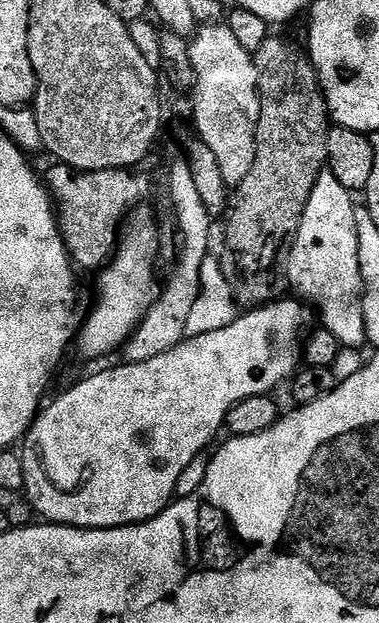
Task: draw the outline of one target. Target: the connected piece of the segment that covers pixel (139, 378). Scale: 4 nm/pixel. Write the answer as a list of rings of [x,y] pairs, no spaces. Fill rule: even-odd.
[[[289,296],[283,302],[271,300],[257,308],[247,309],[239,313],[238,319],[228,328],[220,328],[220,332],[208,332],[204,336],[186,338],[178,346],[156,356],[155,359],[146,360],[143,363],[125,363],[114,366],[111,370],[102,370],[91,378],[75,384],[71,390],[66,390],[50,407],[45,409],[35,418],[30,429],[26,431],[25,438],[20,443],[20,457],[24,468],[24,497],[30,503],[30,509],[39,519],[50,524],[60,526],[77,526],[79,530],[111,530],[117,526],[134,526],[137,522],[146,522],[149,518],[155,518],[162,510],[170,505],[175,497],[174,489],[176,480],[180,480],[180,472],[192,464],[194,458],[203,453],[202,449],[217,436],[218,430],[223,429],[226,416],[230,409],[240,400],[248,400],[252,396],[270,394],[274,389],[287,380],[293,379],[300,363],[304,358],[304,337],[302,333],[309,331],[311,307],[305,301],[297,297]]]

